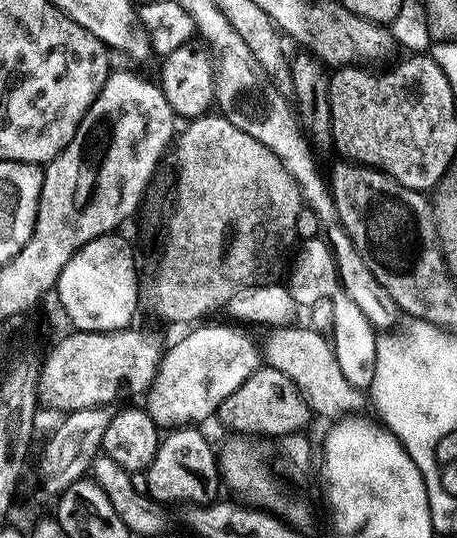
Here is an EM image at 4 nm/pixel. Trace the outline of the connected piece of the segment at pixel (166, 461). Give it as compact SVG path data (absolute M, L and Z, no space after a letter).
M177 428L159 443L153 464L145 471L149 480L147 494L155 503L187 502L191 506L209 506L220 497L221 466L199 428Z

